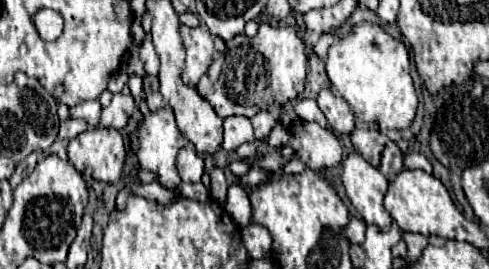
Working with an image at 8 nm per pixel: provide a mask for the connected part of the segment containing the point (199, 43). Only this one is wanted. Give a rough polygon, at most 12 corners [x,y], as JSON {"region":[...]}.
{"region":[[206,24],[180,26],[186,48],[182,82],[196,86],[212,64]]}

